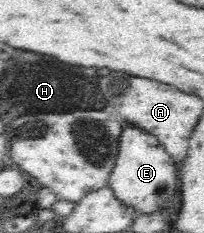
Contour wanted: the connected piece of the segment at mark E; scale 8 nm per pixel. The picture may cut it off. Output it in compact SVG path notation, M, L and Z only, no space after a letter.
M123 121L117 159L109 183L117 198L126 205L135 207L138 214L151 213L157 209L165 209L169 199L177 201L179 187L175 185L179 185L178 165L167 155L159 138L134 122Z

